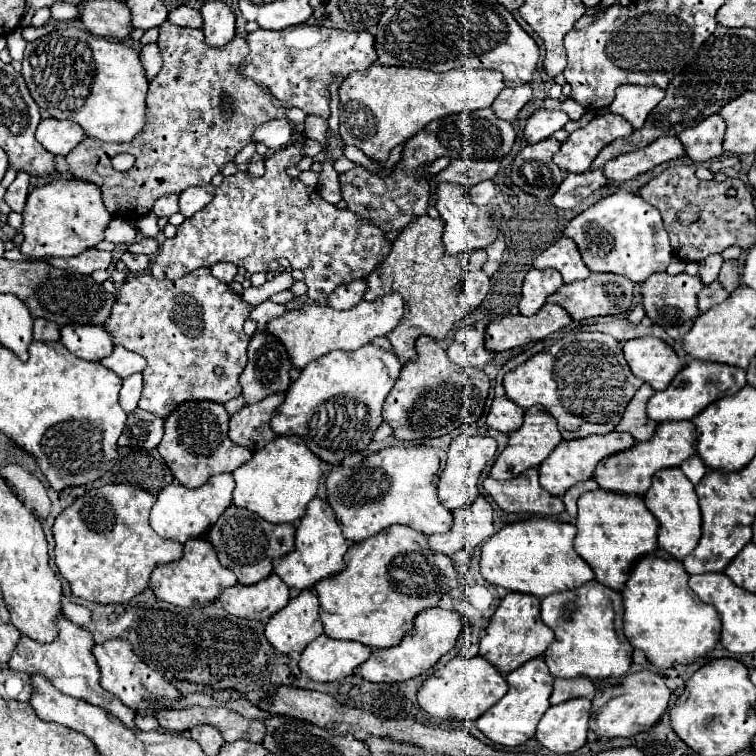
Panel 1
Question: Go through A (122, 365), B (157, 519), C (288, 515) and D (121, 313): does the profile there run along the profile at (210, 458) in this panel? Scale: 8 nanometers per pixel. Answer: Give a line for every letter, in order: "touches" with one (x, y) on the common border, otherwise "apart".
A: apart
B: touches (201, 484)
C: touches (242, 464)
D: touches (190, 401)

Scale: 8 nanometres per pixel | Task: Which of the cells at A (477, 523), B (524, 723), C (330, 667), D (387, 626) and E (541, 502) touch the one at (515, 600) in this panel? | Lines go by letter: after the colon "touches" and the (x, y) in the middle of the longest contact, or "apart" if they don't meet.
A: apart
B: touches (522, 664)
C: apart
D: apart
E: apart

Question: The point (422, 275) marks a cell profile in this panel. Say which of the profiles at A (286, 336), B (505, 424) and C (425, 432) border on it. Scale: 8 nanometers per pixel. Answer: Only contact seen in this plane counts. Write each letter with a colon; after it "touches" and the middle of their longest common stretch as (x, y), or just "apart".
A: touches (403, 306)
B: apart
C: touches (415, 345)

